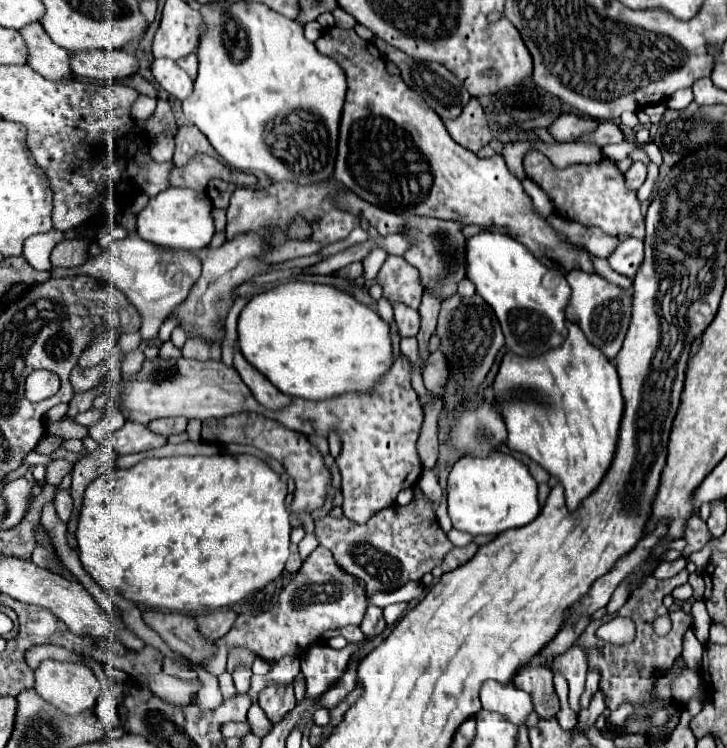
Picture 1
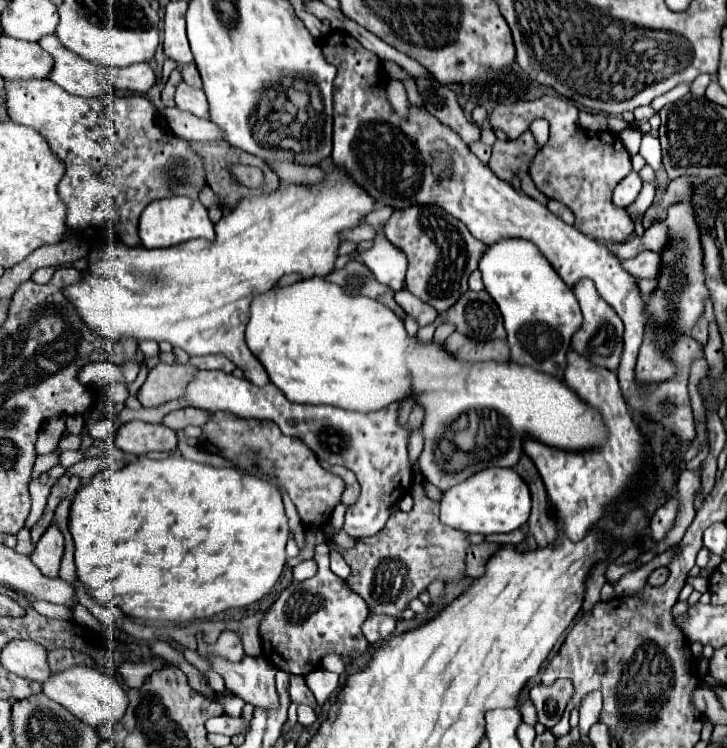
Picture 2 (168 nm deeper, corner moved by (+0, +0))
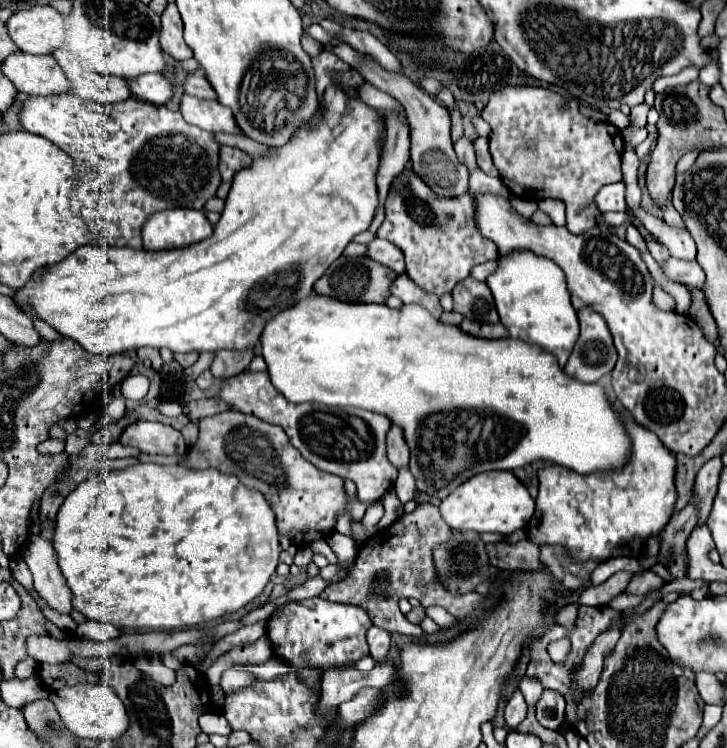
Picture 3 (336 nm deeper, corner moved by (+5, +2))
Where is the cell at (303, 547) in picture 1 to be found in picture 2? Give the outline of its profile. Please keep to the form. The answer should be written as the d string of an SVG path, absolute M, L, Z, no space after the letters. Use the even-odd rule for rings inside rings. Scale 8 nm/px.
M303 561L303 563L299 563L297 567L293 567L293 575L295 575L295 579L297 581L305 581L305 579L309 579L309 577L313 577L317 573L317 563L315 561Z

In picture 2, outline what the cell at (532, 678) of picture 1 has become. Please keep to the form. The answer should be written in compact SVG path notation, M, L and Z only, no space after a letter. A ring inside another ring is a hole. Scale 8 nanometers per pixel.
M557 679L551 687L547 685L535 685L529 695L533 705L539 713L539 723L543 723L547 729L559 723L565 705L569 703L573 693L573 685L569 679Z

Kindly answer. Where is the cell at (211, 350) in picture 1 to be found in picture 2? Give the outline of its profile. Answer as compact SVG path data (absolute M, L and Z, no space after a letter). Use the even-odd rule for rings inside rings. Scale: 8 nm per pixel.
M205 355L205 357L189 357L189 363L197 369L221 369L225 373L231 373L235 365L223 357L223 355Z

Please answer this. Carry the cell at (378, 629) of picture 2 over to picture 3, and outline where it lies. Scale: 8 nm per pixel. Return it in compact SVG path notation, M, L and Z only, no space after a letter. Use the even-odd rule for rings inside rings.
M370 627L366 637L368 637L368 645L370 645L370 655L374 657L374 661L382 661L390 649L390 633L386 633L384 629L378 629L378 627Z

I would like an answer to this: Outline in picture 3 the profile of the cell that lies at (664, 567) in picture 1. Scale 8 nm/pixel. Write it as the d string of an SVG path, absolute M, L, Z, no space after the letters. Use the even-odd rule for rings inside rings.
M644 571L644 573L634 575L624 591L626 591L628 595L644 595L644 593L648 593L650 589L660 587L662 583L664 583L664 581L662 581L656 573L652 573L652 571Z

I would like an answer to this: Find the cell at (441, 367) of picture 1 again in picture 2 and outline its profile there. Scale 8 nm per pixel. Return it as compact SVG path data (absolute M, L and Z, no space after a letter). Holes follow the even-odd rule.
M453 333L445 341L445 351L465 363L479 363L479 361L509 361L509 347L507 341L493 341L493 343L475 343L461 333Z

